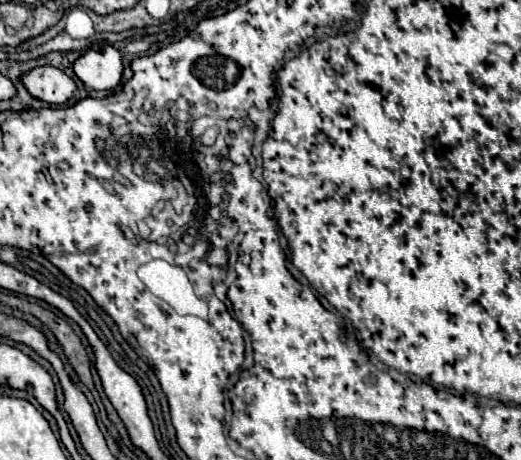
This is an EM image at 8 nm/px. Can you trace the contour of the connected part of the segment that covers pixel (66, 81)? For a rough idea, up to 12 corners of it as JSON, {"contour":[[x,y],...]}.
{"contour":[[36,67],[20,77],[36,99],[66,103],[76,83],[58,67]]}

